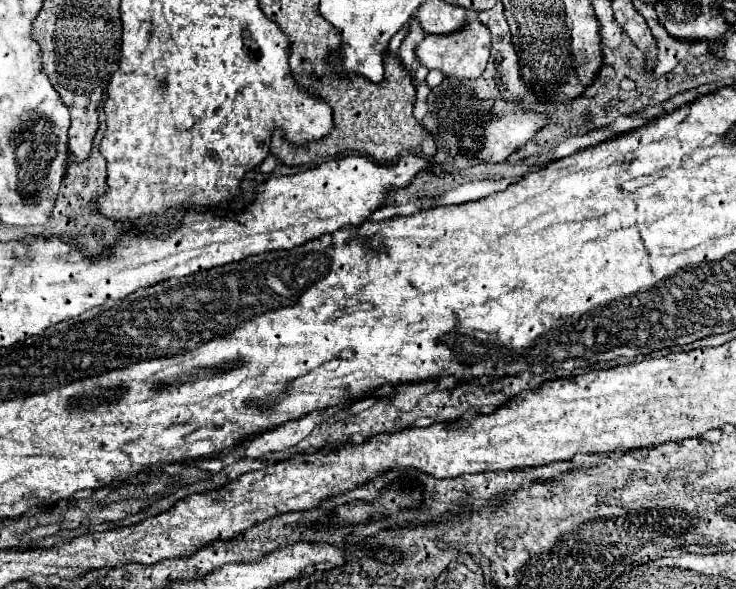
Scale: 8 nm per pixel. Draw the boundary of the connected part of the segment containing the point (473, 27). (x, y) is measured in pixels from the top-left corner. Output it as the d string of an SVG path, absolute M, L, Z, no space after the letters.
M473 20L467 22L465 28L461 28L461 32L453 32L449 36L435 36L435 34L427 34L415 48L415 54L419 58L419 62L423 66L427 66L429 70L441 70L445 76L455 76L455 78L479 78L485 70L487 58L489 58L489 50L491 50L491 32L485 24Z

